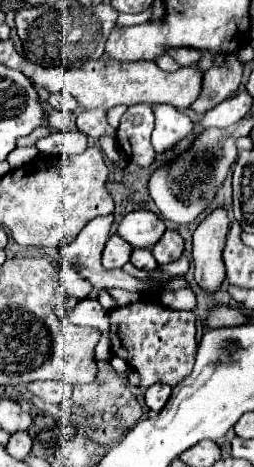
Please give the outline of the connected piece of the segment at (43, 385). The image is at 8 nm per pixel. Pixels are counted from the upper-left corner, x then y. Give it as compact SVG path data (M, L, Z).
M35 381L35 383L27 383L27 391L37 395L45 403L53 403L53 401L61 403L71 393L69 387L63 385L61 381Z

